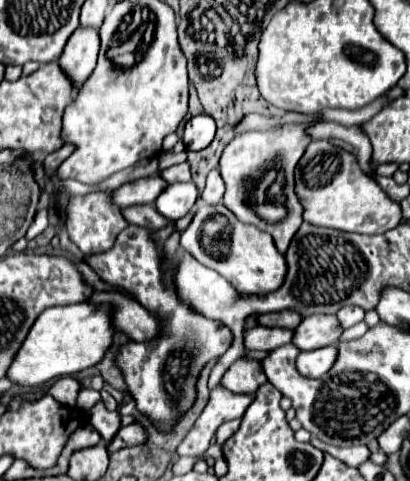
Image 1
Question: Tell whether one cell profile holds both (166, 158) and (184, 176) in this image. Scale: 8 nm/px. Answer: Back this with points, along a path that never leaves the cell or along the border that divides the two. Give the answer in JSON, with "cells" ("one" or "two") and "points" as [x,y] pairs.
{"cells":"two","points":[[160,171],[165,170],[167,167],[173,166],[174,164],[179,164],[187,161]]}

